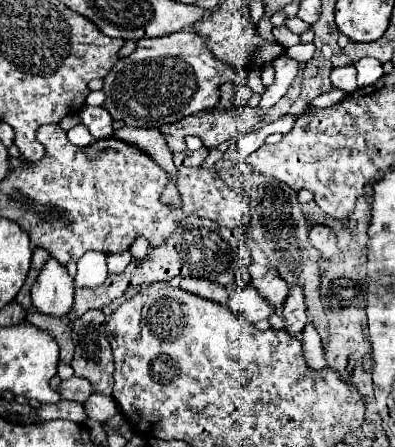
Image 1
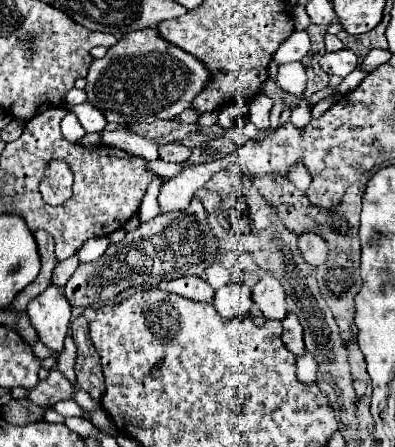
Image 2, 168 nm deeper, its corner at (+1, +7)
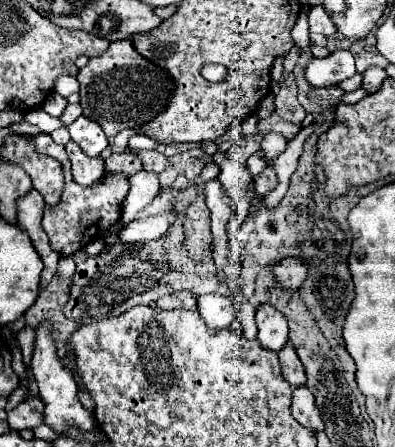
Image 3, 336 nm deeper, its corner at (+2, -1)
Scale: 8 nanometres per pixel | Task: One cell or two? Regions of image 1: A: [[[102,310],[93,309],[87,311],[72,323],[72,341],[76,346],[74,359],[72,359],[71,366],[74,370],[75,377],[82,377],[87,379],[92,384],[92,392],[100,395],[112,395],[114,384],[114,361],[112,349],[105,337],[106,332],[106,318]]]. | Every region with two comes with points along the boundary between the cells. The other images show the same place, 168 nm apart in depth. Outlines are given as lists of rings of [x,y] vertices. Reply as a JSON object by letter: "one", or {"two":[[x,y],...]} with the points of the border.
{"A":"one"}

